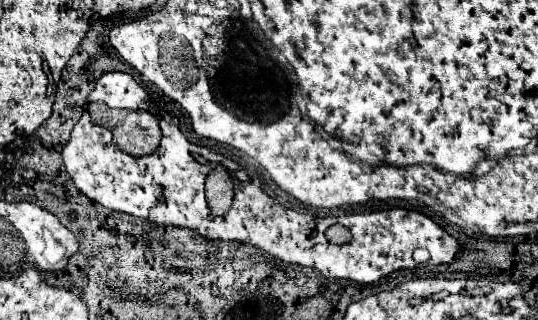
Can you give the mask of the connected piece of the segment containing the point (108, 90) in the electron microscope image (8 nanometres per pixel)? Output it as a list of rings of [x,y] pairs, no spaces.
[[[107,72],[103,74],[93,92],[87,98],[89,102],[105,102],[109,108],[125,110],[149,110],[147,92],[125,72]]]

